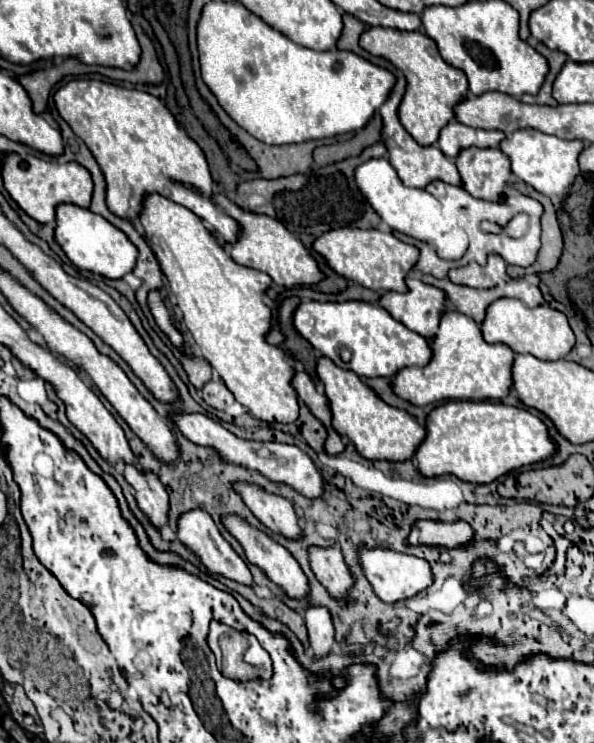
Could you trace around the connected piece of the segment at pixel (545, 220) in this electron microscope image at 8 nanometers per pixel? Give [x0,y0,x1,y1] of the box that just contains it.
[526,187,562,273]

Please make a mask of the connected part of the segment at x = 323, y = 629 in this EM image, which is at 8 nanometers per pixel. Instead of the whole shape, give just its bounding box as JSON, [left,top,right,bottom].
[306,607,334,659]

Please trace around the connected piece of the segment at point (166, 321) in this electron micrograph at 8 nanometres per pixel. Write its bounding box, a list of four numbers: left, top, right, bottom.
[148,291,182,347]

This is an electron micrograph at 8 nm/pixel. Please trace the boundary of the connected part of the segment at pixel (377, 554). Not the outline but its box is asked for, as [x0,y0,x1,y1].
[360,549,434,603]

